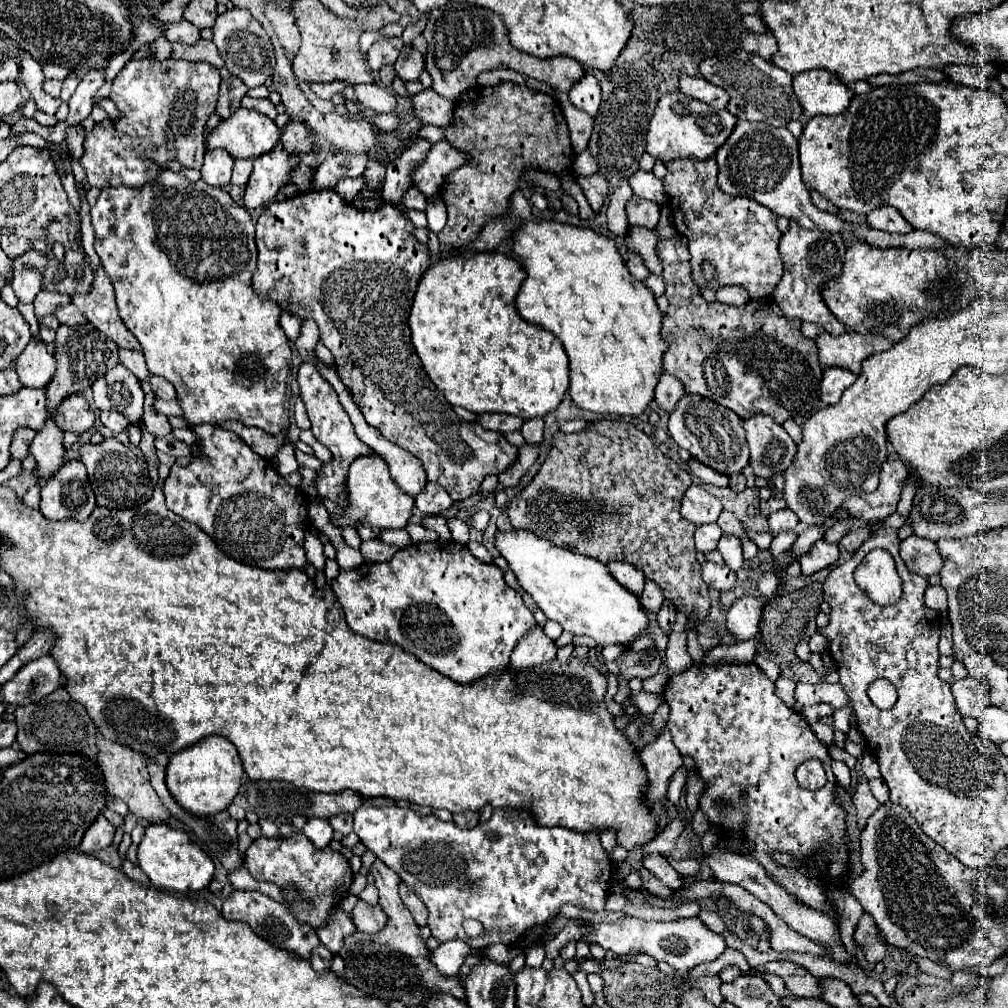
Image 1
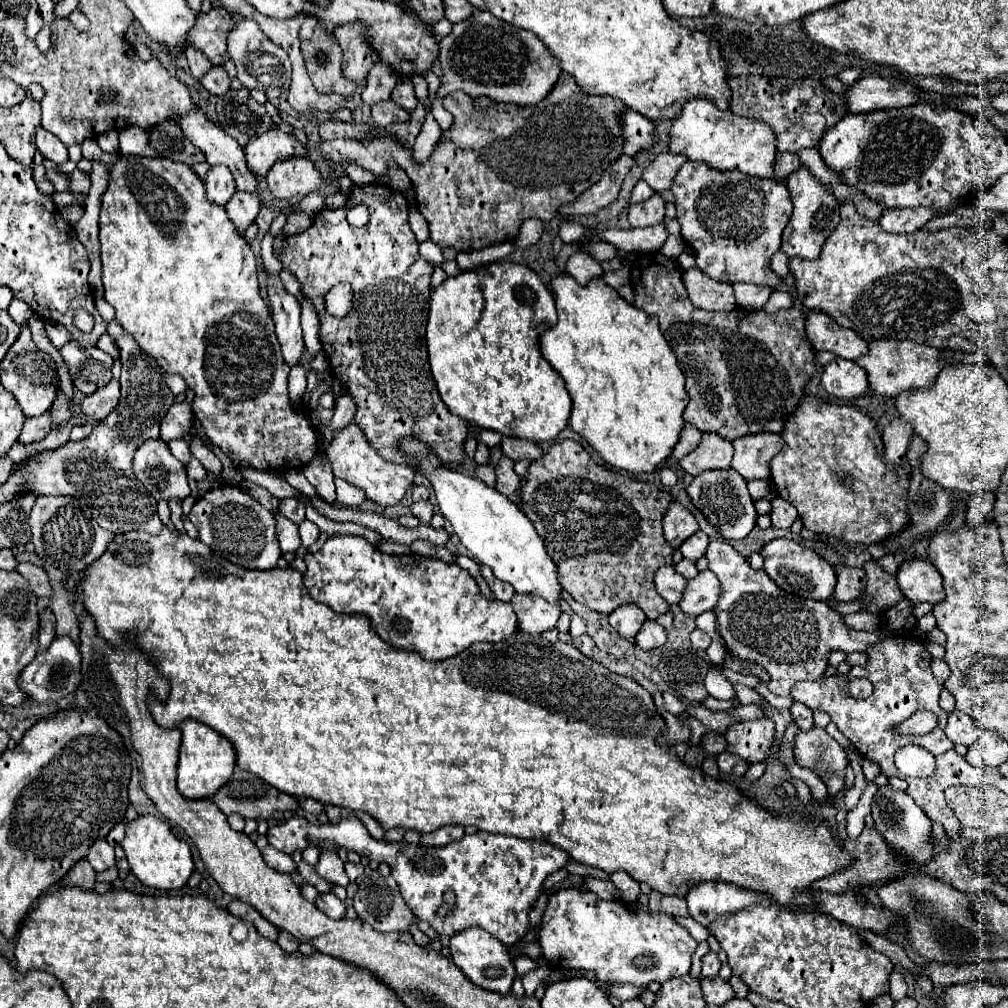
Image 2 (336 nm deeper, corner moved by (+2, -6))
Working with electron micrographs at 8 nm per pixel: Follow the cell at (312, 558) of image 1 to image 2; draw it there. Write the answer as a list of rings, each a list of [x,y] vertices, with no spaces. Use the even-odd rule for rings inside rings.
[[[276,512],[276,520],[278,520],[278,538],[280,538],[280,550],[286,552],[296,552],[302,546],[300,534],[298,534],[298,526],[290,520],[286,520],[282,514]]]

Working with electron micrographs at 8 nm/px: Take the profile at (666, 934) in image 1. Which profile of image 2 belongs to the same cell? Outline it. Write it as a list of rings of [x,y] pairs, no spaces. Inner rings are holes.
[[[566,888],[550,896],[538,944],[542,946],[544,958],[554,966],[592,970],[600,982],[628,982],[634,986],[648,986],[652,980],[666,982],[668,978],[686,976],[698,946],[690,932],[668,914],[634,912],[618,900],[600,900],[594,892],[580,892],[580,888]]]

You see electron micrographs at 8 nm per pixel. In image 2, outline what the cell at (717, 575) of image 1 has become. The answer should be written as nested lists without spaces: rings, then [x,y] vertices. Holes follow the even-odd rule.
[[[664,566],[660,570],[656,570],[656,588],[660,590],[660,594],[670,602],[670,604],[678,604],[684,596],[688,580],[680,578],[680,574],[674,570],[674,566]]]

